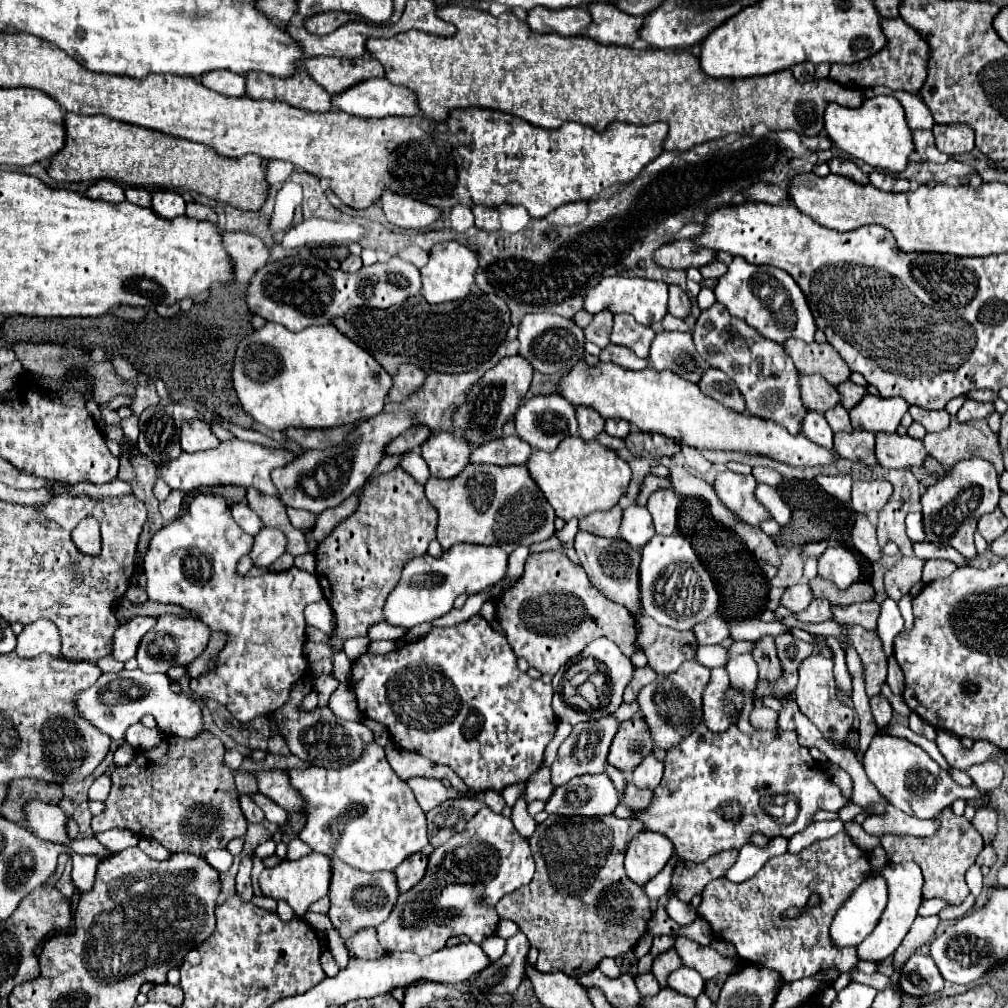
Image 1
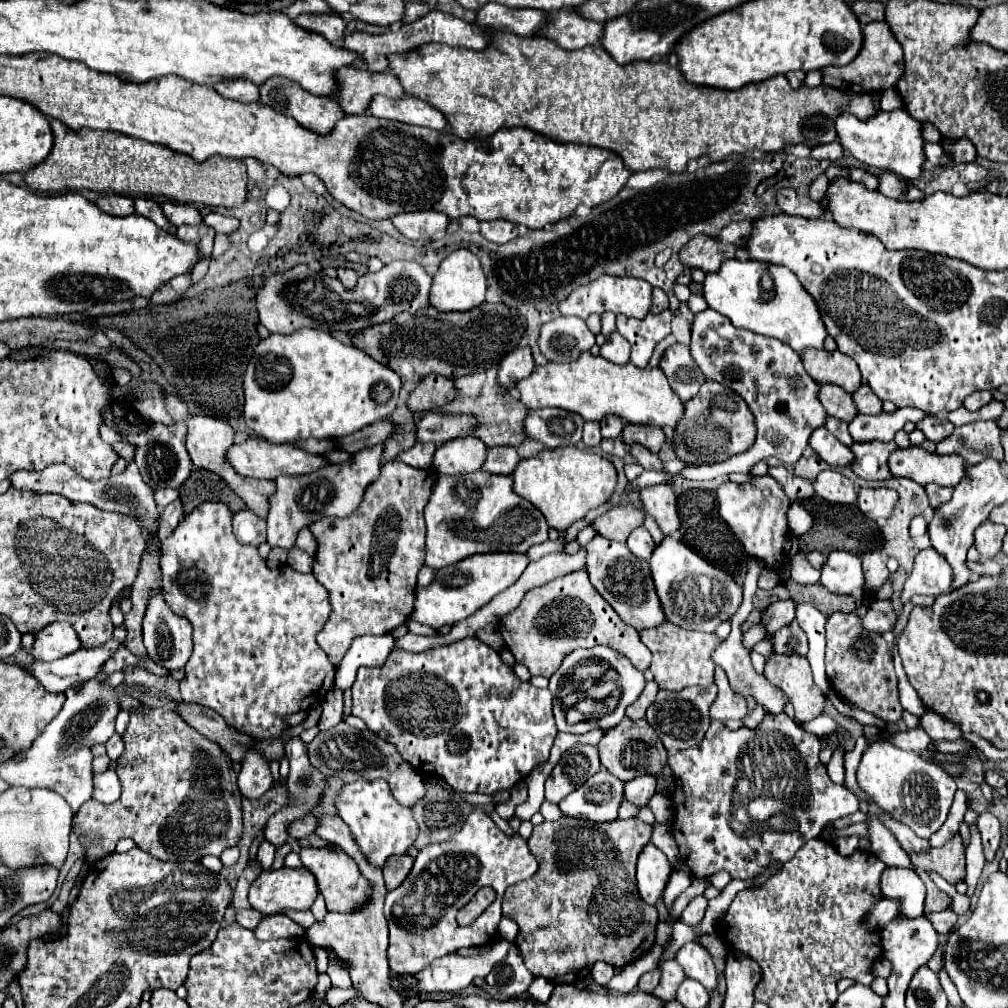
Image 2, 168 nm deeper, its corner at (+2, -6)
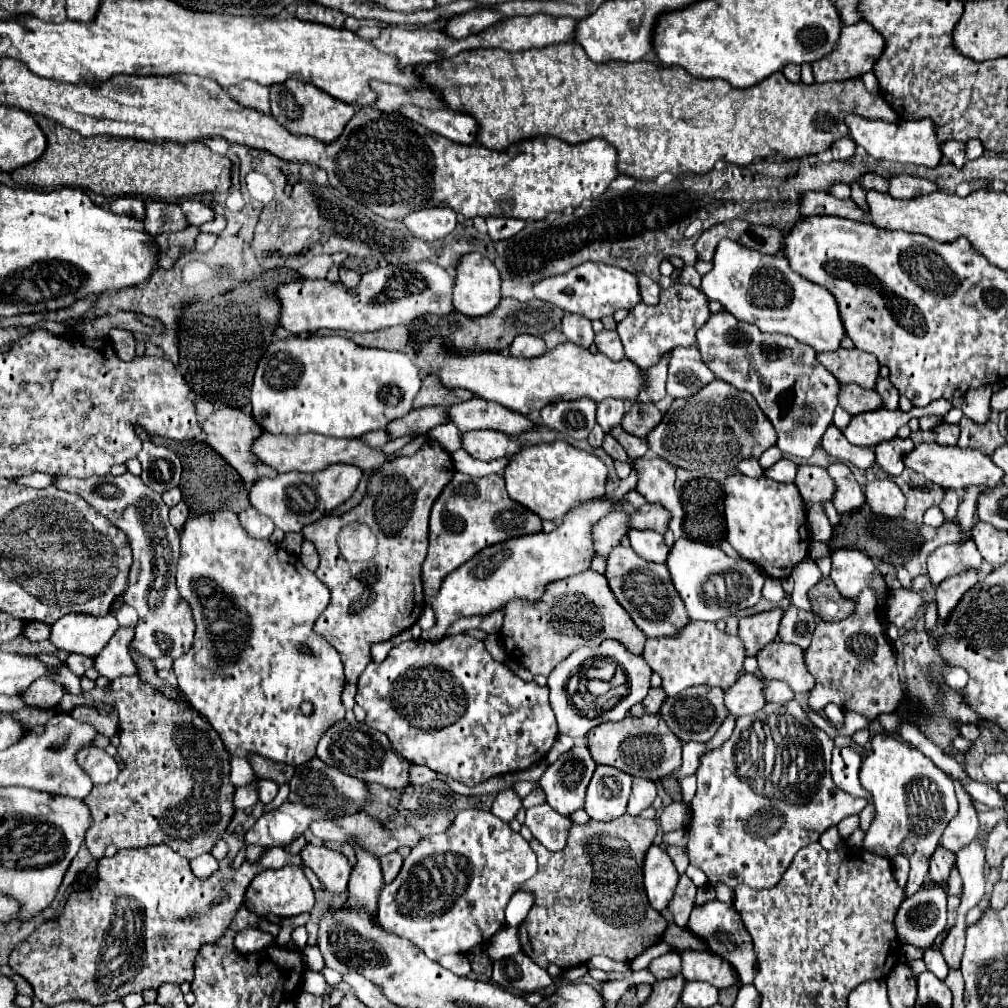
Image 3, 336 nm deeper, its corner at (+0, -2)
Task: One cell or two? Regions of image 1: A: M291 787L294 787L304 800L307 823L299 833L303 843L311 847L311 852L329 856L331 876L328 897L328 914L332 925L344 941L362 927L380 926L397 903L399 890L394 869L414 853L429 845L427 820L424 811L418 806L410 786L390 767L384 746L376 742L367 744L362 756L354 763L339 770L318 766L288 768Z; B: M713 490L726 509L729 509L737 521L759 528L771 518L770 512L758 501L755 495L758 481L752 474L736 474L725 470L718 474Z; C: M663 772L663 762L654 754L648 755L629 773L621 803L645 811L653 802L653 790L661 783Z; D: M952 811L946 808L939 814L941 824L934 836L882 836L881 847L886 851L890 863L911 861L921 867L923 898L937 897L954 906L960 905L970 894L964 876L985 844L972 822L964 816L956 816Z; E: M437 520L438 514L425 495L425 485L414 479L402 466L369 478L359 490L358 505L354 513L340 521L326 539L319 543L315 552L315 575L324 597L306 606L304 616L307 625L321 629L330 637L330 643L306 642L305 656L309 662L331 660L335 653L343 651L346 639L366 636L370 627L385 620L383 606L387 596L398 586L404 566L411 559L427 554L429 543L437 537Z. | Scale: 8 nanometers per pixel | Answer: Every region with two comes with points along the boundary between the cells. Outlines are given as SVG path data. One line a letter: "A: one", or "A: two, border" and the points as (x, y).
A: two, border (330, 858), (339, 858), (351, 866), (366, 872), (380, 870), (392, 872)
B: one
C: two, border (629, 775), (631, 782), (635, 786), (652, 790)
D: one
E: two, border (323, 597), (333, 613), (334, 626), (330, 636)

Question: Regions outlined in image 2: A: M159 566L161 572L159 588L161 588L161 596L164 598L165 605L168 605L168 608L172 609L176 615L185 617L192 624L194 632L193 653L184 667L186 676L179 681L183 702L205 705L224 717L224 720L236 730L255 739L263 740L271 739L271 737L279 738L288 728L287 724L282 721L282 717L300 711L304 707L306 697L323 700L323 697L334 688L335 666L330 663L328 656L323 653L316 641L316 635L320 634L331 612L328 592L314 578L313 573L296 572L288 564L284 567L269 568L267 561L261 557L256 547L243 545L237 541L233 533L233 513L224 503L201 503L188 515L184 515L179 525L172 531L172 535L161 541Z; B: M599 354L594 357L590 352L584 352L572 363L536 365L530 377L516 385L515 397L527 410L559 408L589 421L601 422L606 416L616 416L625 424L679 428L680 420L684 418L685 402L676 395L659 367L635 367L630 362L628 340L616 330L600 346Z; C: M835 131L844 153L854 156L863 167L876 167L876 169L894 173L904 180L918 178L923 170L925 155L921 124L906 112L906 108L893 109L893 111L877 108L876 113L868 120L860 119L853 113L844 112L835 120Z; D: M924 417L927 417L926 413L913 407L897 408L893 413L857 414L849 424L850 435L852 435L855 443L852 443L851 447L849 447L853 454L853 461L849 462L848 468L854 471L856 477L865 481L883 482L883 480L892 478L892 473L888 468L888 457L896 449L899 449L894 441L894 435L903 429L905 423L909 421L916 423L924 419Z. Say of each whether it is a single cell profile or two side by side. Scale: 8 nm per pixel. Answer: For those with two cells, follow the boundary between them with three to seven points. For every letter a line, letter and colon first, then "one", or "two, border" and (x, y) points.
A: one
B: two, border (599, 356), (601, 355), (616, 364), (626, 364), (629, 362)
C: one
D: two, border (893, 440), (874, 440), (855, 442)

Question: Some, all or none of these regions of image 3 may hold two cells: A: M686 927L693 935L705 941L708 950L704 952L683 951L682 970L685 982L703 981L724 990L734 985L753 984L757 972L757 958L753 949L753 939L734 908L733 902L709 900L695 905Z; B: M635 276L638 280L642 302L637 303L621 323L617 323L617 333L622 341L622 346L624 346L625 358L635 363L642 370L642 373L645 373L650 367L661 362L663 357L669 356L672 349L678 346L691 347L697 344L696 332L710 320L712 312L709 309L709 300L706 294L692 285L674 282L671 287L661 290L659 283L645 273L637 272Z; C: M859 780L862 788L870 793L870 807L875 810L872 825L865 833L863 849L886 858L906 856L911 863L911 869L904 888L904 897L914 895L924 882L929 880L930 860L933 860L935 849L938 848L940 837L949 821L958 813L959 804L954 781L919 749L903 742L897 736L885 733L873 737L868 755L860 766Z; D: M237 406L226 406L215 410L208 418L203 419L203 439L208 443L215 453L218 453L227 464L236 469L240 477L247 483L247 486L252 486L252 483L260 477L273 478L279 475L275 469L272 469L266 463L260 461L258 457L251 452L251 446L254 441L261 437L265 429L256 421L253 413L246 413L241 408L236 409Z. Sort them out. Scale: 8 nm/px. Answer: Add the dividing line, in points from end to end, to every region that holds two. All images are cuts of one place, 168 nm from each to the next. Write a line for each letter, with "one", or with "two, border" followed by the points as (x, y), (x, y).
A: two, border (708, 950), (721, 956), (736, 971), (740, 984)
B: two, border (660, 289), (656, 304), (651, 305), (642, 302)
C: one
D: one

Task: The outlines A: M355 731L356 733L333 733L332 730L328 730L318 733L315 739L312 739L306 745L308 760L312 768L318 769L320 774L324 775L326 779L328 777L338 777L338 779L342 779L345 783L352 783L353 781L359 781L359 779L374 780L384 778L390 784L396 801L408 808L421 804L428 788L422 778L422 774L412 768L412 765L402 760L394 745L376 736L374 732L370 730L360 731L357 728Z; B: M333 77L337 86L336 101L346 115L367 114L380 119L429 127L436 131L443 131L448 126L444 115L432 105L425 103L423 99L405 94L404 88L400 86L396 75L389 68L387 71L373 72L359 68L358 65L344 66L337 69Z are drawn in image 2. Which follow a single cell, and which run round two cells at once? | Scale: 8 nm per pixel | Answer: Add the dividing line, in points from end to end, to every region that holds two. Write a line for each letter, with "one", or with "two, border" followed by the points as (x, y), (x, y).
A: one
B: two, border (405, 94), (398, 97), (376, 94), (368, 102), (365, 108), (366, 113)

